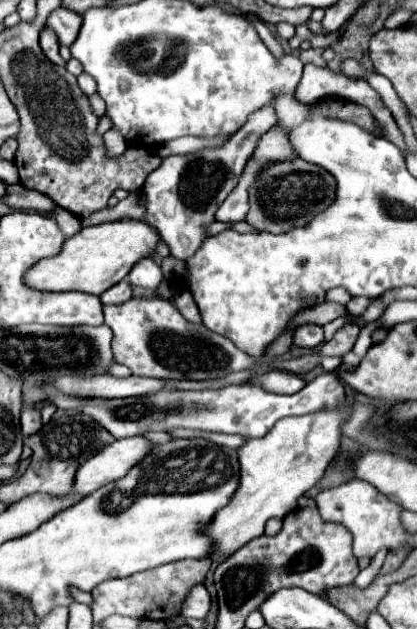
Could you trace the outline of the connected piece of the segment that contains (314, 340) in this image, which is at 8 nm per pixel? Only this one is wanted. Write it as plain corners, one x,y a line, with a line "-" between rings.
303,325
295,331
293,343
297,347
317,347
323,343
323,329
319,325

